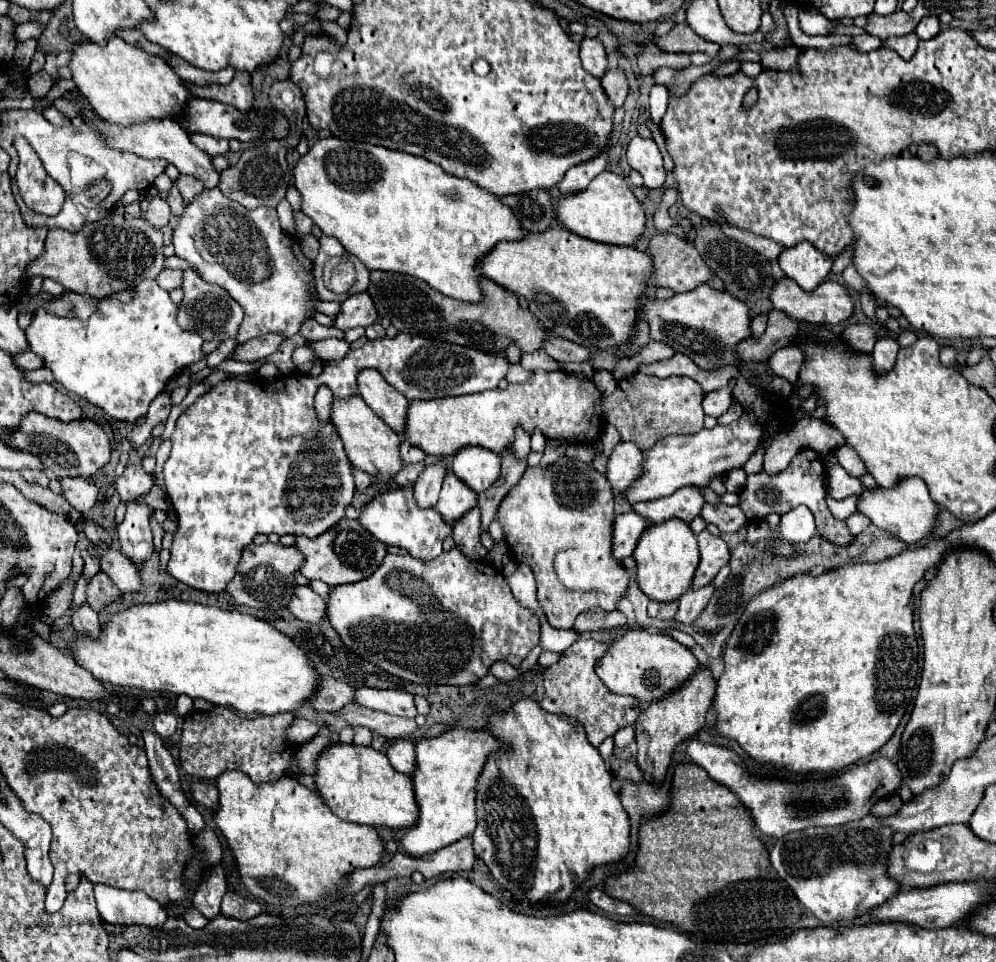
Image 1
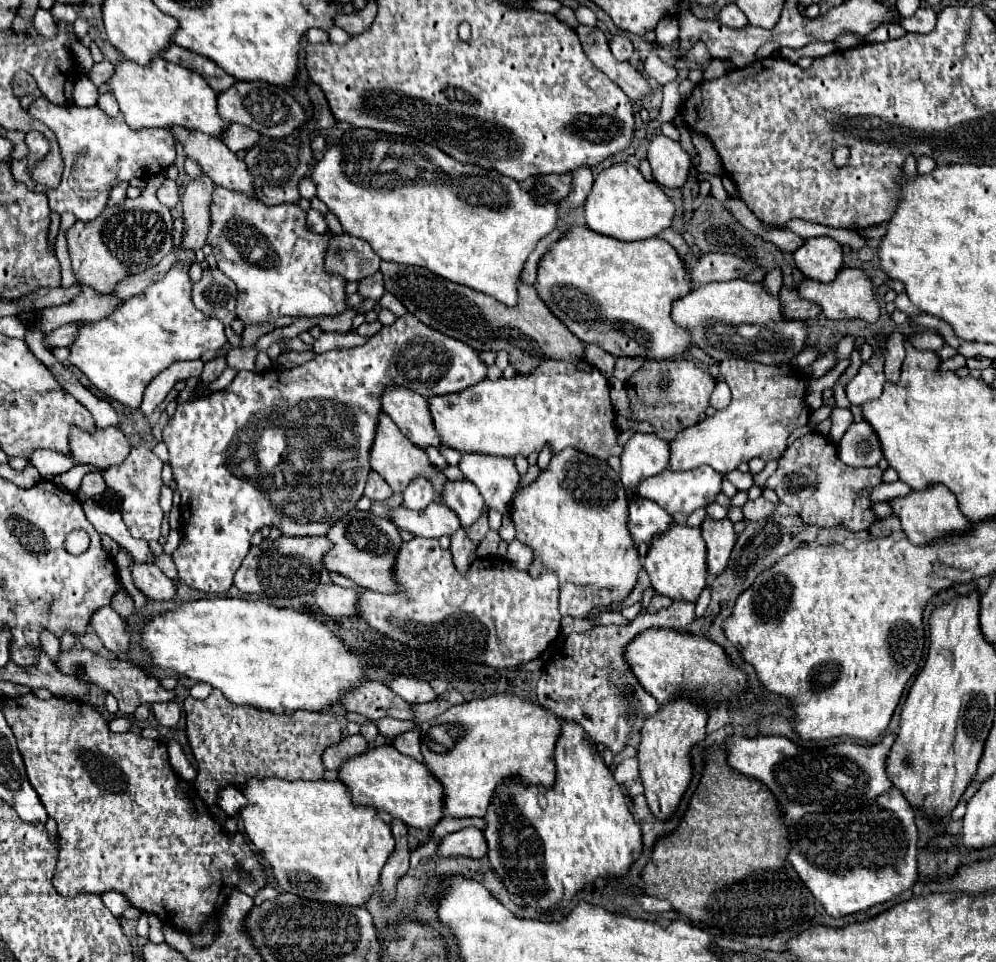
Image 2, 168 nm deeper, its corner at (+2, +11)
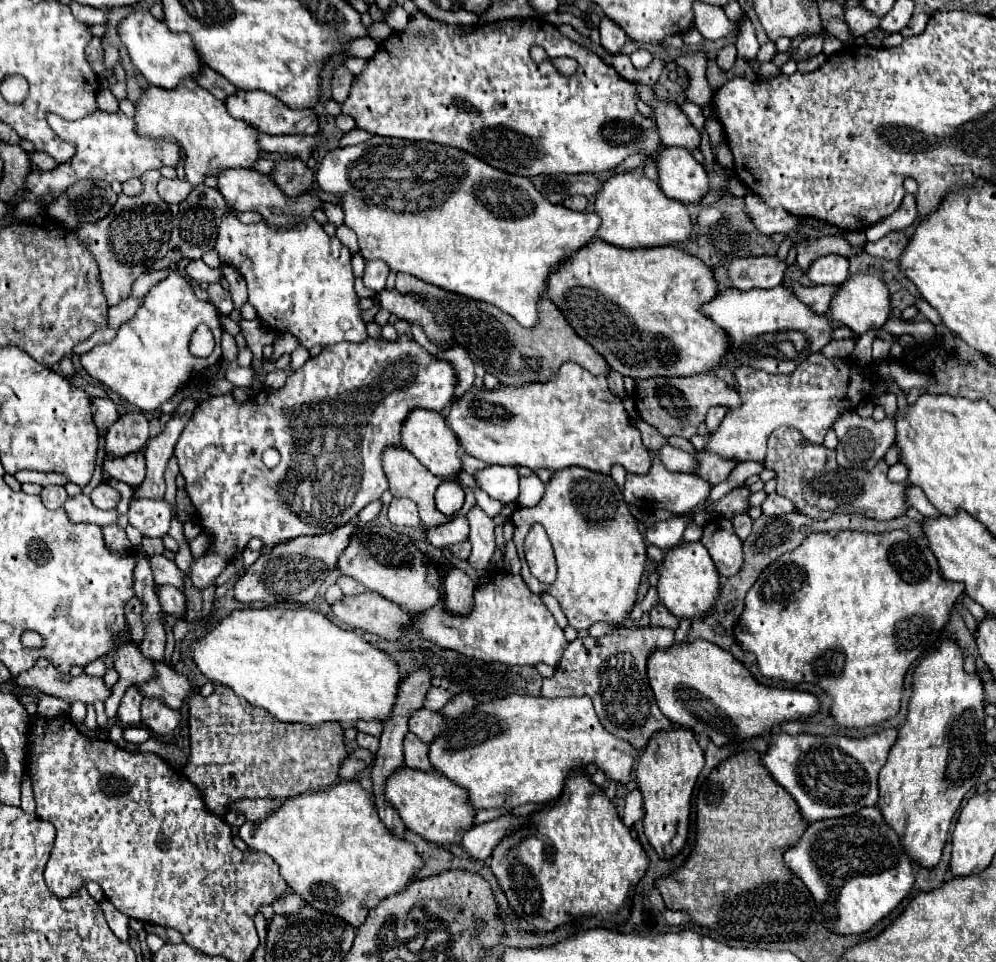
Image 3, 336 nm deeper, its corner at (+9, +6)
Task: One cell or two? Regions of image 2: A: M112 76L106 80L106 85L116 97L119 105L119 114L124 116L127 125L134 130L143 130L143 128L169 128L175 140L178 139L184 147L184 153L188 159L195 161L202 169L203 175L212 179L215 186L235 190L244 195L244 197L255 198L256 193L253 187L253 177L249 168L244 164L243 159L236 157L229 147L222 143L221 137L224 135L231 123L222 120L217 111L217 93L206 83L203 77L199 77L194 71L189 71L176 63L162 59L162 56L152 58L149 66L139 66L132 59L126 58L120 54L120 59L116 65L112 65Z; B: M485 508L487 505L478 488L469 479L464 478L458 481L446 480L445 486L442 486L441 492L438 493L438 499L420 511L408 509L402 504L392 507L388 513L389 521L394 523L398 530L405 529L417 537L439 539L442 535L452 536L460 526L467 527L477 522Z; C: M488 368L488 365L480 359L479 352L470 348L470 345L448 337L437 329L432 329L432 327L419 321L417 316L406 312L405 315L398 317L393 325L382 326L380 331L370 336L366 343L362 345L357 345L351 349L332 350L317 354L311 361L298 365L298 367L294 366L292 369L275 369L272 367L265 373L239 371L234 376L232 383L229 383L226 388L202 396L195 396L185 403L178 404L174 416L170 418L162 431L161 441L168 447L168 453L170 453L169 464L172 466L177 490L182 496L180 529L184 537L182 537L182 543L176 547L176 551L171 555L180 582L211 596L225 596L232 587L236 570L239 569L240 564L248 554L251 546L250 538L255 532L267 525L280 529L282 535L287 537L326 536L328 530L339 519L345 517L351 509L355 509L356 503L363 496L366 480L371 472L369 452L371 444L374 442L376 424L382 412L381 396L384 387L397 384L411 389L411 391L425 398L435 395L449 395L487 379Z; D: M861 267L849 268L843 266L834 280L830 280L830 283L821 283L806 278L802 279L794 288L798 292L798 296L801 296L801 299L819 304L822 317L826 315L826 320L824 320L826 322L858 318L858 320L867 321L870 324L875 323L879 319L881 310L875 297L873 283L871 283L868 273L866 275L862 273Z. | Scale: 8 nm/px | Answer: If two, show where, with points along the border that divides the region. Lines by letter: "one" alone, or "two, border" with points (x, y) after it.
A: two, border (169, 128), (172, 125), (178, 125), (185, 129), (196, 129), (201, 133), (220, 137)
B: two, border (437, 499), (455, 514), (461, 525)
C: one
D: one

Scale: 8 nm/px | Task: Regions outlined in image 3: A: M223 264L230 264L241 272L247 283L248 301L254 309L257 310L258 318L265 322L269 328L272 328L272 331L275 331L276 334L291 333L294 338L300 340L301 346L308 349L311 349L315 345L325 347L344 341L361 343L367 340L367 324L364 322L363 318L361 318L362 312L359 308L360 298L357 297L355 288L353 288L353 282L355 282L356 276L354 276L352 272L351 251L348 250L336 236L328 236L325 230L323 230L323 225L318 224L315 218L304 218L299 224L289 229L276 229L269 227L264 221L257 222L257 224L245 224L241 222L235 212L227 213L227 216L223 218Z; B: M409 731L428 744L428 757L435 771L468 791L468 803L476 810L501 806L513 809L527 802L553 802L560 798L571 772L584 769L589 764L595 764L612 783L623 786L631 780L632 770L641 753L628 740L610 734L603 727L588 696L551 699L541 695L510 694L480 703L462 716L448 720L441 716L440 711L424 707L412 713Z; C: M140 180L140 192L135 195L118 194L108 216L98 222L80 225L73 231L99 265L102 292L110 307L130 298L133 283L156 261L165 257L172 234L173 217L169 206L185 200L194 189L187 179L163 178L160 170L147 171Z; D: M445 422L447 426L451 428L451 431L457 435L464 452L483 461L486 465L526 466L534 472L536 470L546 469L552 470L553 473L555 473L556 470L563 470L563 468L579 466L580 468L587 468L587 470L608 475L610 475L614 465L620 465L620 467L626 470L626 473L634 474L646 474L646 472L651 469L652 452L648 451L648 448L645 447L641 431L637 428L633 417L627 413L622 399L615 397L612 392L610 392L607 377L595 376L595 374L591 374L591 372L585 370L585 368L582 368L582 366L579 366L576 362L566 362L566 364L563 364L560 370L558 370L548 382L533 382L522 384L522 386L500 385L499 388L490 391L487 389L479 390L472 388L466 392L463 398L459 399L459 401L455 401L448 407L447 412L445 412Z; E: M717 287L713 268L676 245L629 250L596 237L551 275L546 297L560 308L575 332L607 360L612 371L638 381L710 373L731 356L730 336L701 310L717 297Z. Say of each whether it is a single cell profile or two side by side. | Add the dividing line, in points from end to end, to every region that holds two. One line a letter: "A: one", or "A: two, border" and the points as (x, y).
A: one
B: two, border (447, 720), (443, 730), (430, 744)
C: two, border (161, 176), (157, 182), (157, 192), (169, 204)
D: one
E: one

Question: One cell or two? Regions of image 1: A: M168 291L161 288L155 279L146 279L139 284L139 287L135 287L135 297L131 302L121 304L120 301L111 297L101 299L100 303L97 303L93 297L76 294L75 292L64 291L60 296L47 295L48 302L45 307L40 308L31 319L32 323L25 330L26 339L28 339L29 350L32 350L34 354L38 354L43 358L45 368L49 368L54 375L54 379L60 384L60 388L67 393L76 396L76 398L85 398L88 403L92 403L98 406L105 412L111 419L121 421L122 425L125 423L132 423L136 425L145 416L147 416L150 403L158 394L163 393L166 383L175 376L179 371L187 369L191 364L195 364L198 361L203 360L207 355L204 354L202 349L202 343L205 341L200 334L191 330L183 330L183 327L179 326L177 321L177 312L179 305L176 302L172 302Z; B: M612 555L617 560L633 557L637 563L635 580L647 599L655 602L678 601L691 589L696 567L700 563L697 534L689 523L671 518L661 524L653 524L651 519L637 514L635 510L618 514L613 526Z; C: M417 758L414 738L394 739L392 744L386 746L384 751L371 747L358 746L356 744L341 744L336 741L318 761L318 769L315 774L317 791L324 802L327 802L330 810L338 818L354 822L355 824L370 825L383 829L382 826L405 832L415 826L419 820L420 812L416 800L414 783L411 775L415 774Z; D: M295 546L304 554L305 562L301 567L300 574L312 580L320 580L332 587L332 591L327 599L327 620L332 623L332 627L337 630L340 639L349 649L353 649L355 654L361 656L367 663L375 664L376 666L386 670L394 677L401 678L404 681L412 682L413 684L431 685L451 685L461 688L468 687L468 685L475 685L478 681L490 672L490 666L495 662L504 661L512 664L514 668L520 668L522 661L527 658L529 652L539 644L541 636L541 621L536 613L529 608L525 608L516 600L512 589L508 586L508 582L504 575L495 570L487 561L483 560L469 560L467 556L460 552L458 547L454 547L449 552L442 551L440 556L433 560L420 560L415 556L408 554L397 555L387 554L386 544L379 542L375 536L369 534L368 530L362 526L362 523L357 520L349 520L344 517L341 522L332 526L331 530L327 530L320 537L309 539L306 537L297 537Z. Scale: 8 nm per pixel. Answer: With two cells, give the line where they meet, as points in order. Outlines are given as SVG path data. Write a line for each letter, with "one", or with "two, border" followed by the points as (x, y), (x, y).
A: one
B: two, border (653, 524), (642, 533), (632, 552), (633, 556)
C: two, border (384, 751), (385, 756), (396, 770), (410, 775)
D: two, border (387, 554), (377, 568), (367, 577), (350, 584), (340, 584), (332, 587)

